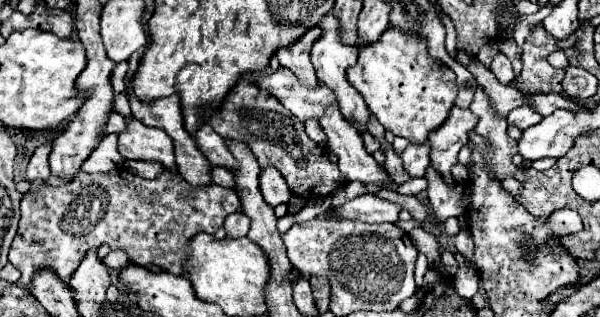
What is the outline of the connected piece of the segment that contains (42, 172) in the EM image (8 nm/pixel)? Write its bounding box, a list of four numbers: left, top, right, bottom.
[27,144,51,180]

